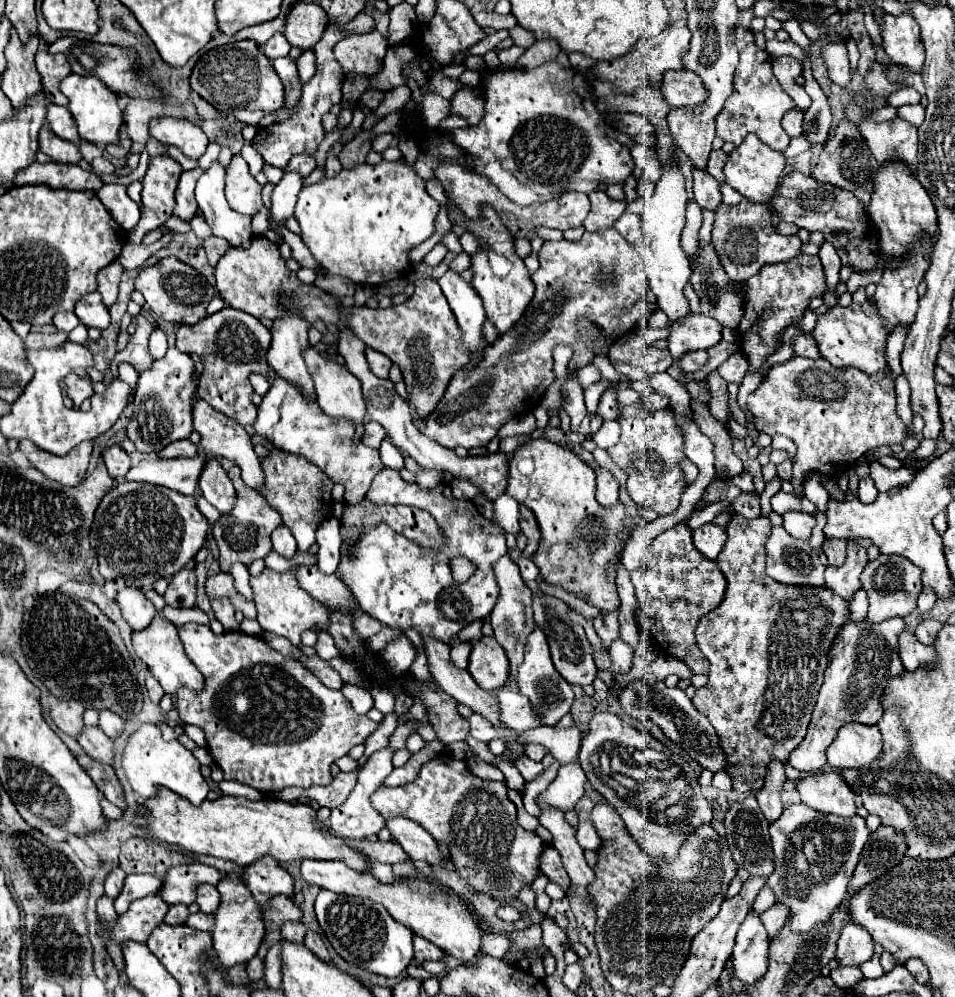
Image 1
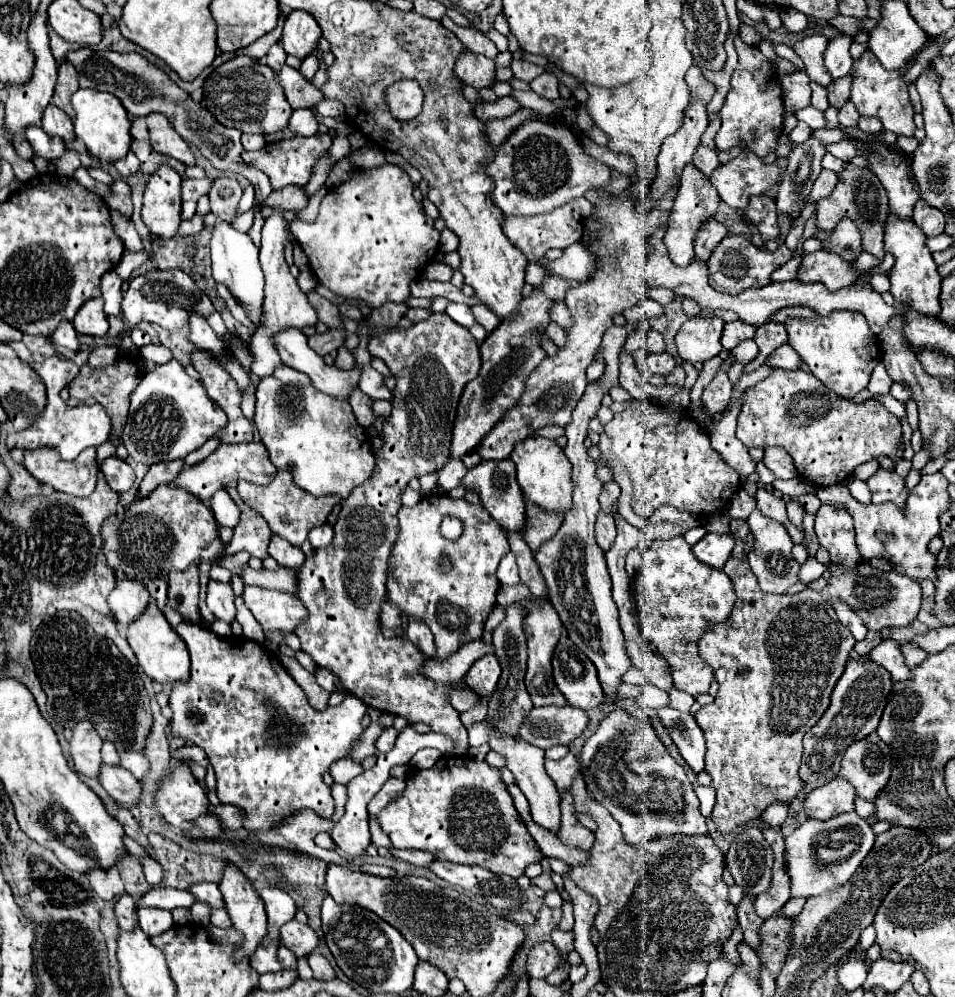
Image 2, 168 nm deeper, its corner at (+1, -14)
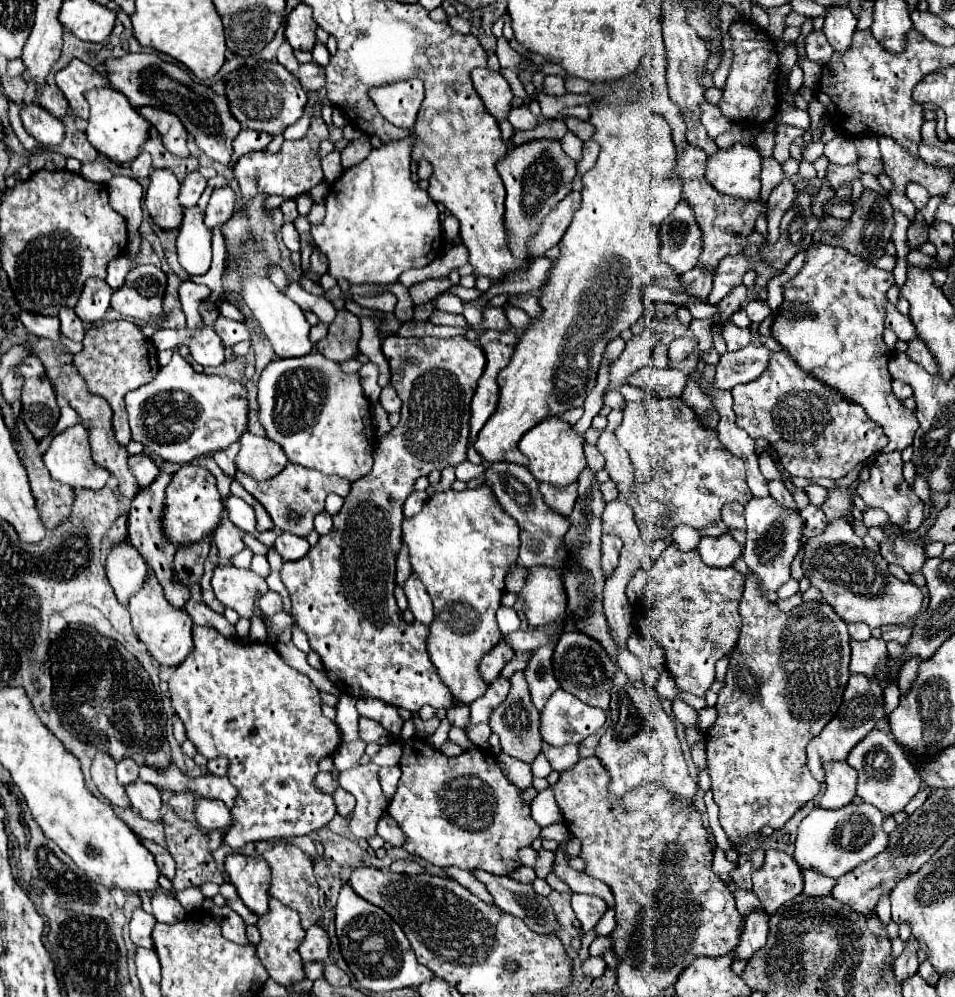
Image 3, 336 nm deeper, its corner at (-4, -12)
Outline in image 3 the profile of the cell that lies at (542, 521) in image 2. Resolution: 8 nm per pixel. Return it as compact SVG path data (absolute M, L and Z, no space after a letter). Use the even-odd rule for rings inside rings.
M576 483L568 485L566 489L554 489L552 485L540 485L540 493L544 497L544 503L558 515L568 517L572 513L574 497L576 497Z

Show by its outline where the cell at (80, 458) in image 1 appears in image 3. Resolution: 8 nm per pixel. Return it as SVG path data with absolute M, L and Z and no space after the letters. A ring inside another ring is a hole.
M74 425L52 439L48 451L44 453L44 467L50 471L54 481L66 483L74 489L102 489L110 479L110 473L92 461L90 433L84 425Z

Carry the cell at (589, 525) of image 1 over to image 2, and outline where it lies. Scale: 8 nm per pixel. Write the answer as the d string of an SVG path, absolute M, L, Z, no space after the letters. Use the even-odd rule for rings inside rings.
M531 435L529 439L523 439L515 445L511 451L511 459L517 465L517 481L525 493L527 501L533 501L541 505L547 511L555 511L559 515L565 515L571 509L571 493L573 493L573 477L571 477L571 463L565 457L563 449L545 437Z

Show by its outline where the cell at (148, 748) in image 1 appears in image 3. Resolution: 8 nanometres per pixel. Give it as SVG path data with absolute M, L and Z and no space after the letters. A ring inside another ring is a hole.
M196 797L194 821L206 831L214 831L218 827L226 829L226 825L230 825L230 813L228 813L226 805L218 799Z

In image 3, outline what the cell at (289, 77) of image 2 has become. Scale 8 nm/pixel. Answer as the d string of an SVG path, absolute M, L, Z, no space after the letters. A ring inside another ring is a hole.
M302 63L298 69L298 81L306 91L318 91L324 87L324 69L316 63Z

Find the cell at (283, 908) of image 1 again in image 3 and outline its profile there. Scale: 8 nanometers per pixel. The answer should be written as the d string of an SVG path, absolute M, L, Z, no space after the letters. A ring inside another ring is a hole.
M312 925L310 929L306 929L306 935L298 945L298 953L302 955L304 963L326 961L328 949L330 949L330 939L328 939L328 933L320 925Z

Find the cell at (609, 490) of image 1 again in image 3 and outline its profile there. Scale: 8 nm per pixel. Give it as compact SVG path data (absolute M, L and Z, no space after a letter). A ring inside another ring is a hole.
M604 535L602 537L602 567L606 569L606 575L614 571L618 565L620 549L622 549L622 539L618 535Z

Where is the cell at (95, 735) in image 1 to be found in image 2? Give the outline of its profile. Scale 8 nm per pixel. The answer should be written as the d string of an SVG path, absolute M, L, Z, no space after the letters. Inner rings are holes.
M101 767L99 783L103 789L117 801L125 805L137 805L141 799L141 781L137 781L127 769L123 767Z

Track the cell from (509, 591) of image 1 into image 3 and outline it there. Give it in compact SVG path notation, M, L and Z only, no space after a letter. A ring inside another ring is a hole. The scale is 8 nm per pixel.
M522 670L516 671L514 677L510 679L510 693L494 709L494 713L490 717L490 729L500 737L500 747L510 757L532 763L536 759L536 755L542 751L542 737L538 733L538 709L532 705L532 699L528 693L528 683L524 679Z

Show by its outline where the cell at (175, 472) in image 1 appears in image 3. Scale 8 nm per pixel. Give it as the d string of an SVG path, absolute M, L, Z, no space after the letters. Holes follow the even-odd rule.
M246 433L240 437L240 451L236 455L236 469L250 475L254 481L268 481L276 477L288 463L286 455L268 437Z

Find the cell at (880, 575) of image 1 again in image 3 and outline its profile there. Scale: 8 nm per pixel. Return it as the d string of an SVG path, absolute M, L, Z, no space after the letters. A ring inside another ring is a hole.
M838 521L838 525L826 527L822 535L812 537L806 543L802 569L810 577L812 585L820 589L824 601L834 607L838 617L846 623L862 621L870 629L886 625L902 625L910 621L924 603L920 587L912 581L904 583L888 571L886 559L872 549L866 549L862 539L852 531L852 525Z

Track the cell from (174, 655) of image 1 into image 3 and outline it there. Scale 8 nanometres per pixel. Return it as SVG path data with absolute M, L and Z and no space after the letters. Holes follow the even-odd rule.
M148 577L146 579L146 585L130 599L128 603L128 611L130 611L130 617L132 617L132 627L138 635L138 639L148 647L148 653L154 661L158 661L160 667L176 667L180 665L188 655L190 651L194 649L194 643L192 643L192 621L190 617L182 611L182 609L174 609L164 593L162 593L162 587L158 585L158 579L156 577Z

